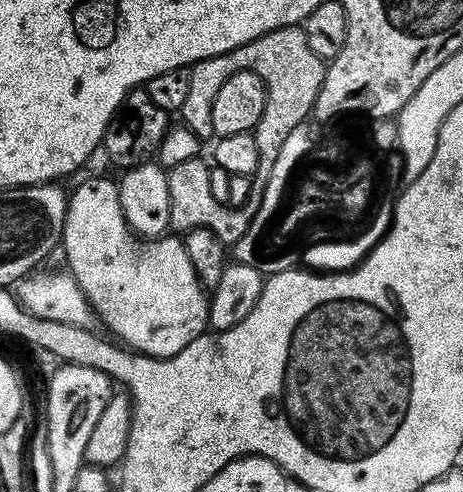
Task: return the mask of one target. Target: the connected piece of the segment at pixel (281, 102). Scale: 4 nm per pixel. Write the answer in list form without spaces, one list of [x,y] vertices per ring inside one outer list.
[[[302,26],[272,30],[252,42],[244,42],[244,46],[233,48],[231,52],[216,54],[216,58],[204,58],[190,65],[190,82],[188,95],[180,113],[181,123],[194,131],[199,138],[211,135],[210,111],[212,98],[216,98],[216,90],[224,86],[224,82],[237,72],[255,72],[266,87],[264,114],[258,127],[254,129],[256,146],[260,150],[258,169],[253,174],[254,189],[248,194],[248,202],[244,206],[232,208],[227,203],[216,201],[209,190],[209,172],[207,165],[199,162],[175,164],[167,171],[168,202],[170,203],[170,228],[175,233],[185,234],[194,227],[207,227],[216,234],[216,238],[225,246],[232,246],[242,238],[256,210],[262,201],[262,191],[272,174],[272,166],[280,154],[280,146],[292,134],[292,130],[303,127],[314,111],[314,103],[320,94],[320,86],[326,77],[326,64],[316,54],[312,54],[312,46],[308,46],[306,29]]]

